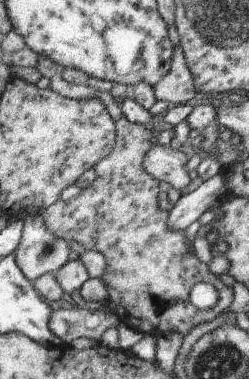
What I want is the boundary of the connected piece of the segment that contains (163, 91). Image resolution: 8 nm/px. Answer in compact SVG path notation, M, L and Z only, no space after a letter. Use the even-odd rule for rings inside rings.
M181 42L175 50L172 70L154 87L157 99L167 101L170 106L187 104L196 93Z

